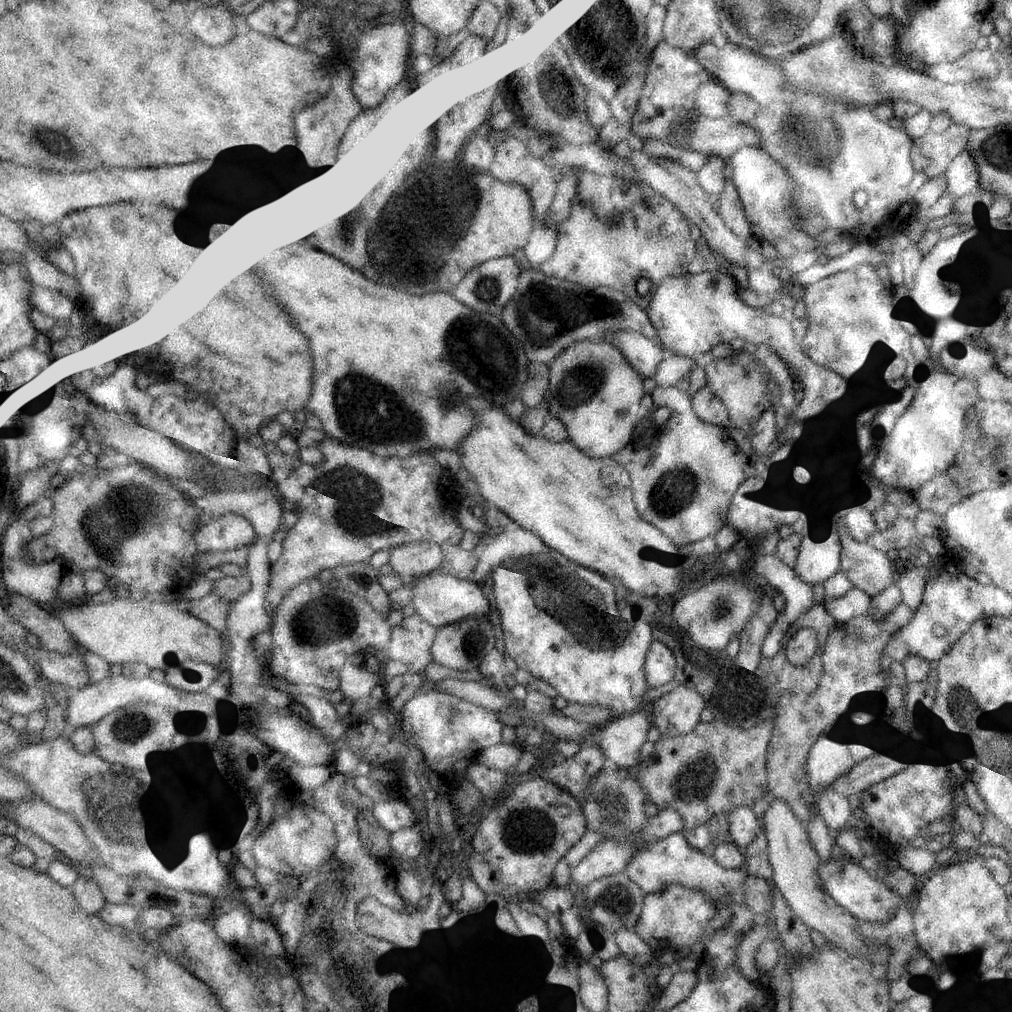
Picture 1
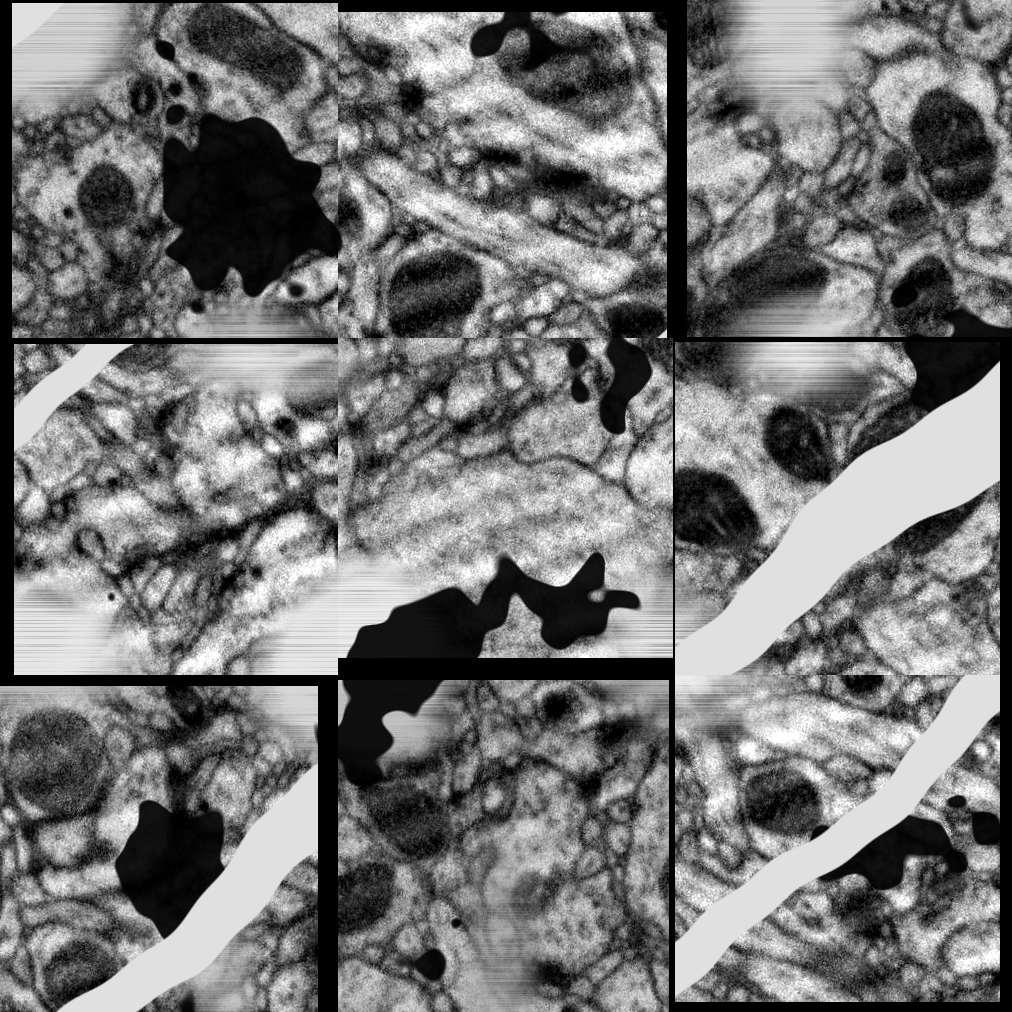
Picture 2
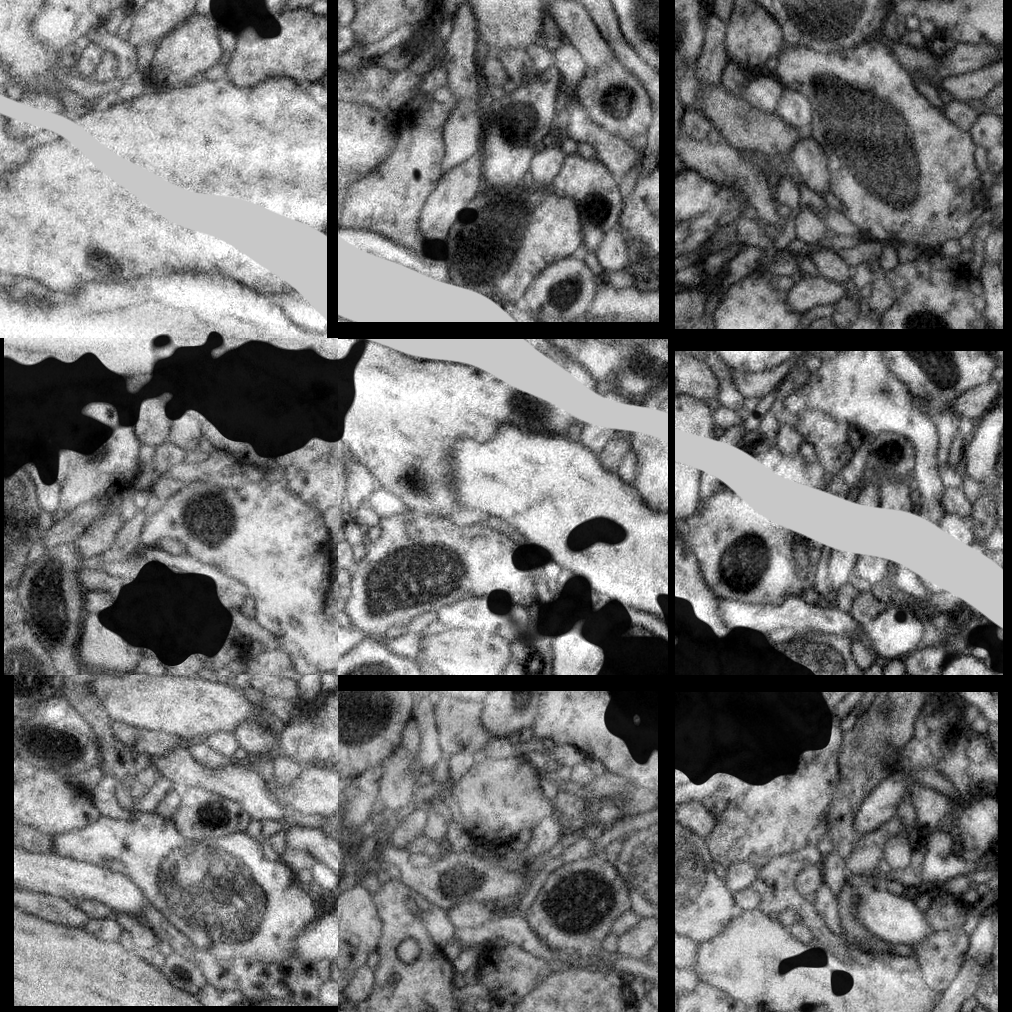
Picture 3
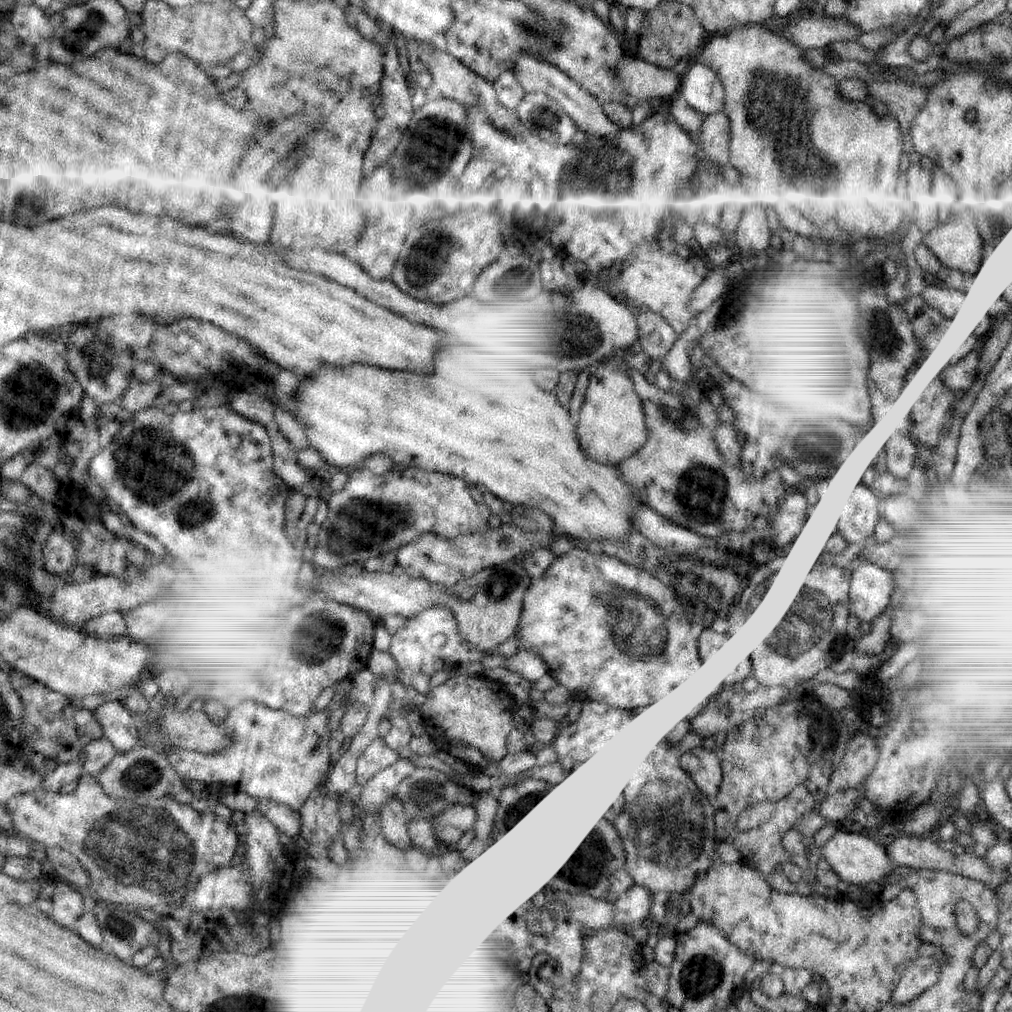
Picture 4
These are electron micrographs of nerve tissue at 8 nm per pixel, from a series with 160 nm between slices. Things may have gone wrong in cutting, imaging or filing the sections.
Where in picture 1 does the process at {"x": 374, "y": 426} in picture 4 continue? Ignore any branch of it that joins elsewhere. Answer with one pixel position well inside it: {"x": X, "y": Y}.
{"x": 584, "y": 505}

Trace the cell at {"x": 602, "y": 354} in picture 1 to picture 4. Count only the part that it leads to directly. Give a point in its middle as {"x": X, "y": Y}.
{"x": 612, "y": 424}

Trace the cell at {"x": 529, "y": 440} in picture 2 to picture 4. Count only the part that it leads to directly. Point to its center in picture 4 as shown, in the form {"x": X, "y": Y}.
{"x": 213, "y": 34}

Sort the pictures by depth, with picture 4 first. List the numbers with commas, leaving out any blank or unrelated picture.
4, 3, 1, 2

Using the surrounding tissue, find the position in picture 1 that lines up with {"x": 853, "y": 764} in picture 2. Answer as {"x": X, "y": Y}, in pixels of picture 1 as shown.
{"x": 220, "y": 684}

